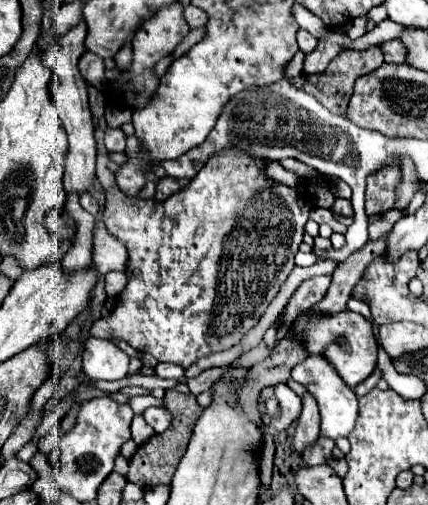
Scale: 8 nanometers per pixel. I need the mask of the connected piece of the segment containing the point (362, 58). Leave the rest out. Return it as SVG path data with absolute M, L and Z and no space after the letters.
M375 45L375 47L369 47L365 51L345 51L341 55L337 55L329 67L321 73L321 79L313 79L313 75L297 75L297 77L291 77L289 83L293 87L299 87L303 91L307 91L309 95L315 95L315 99L319 99L319 103L323 103L323 107L327 107L331 113L335 115L345 115L347 111L347 105L349 105L349 97L353 95L353 85L359 77L363 75L369 75L371 71L379 69L383 65L383 55L381 55L381 49Z

